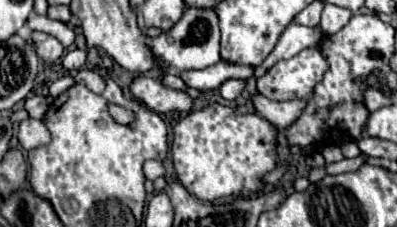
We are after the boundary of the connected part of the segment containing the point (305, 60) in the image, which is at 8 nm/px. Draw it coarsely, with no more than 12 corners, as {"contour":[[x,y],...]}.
{"contour":[[312,47],[278,61],[256,87],[274,101],[310,97],[326,71]]}

